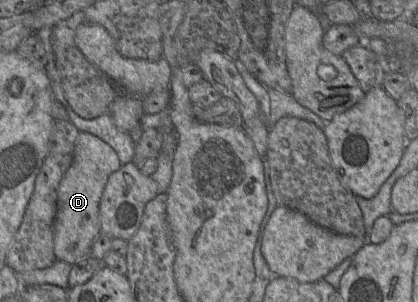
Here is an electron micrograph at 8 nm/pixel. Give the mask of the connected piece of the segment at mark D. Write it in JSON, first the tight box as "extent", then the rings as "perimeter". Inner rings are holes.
{"extent":[54,131,122,265],"perimeter":[[[79,131],[73,161],[58,189],[54,222],[54,253],[57,260],[74,265],[92,256],[92,245],[101,232],[99,207],[109,176],[122,166],[116,151],[97,136]]]}

